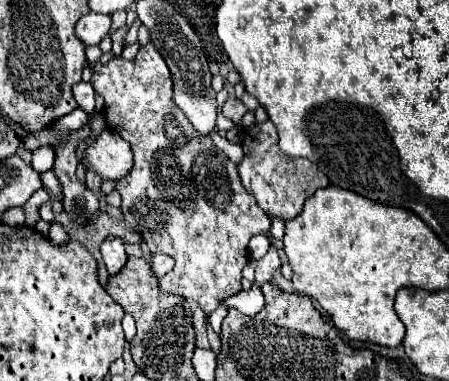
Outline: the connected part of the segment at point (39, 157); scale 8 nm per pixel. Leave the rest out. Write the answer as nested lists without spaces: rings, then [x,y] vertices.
[[[40,147],[36,151],[32,151],[32,167],[38,173],[46,173],[52,169],[54,163],[54,151],[52,147]]]

